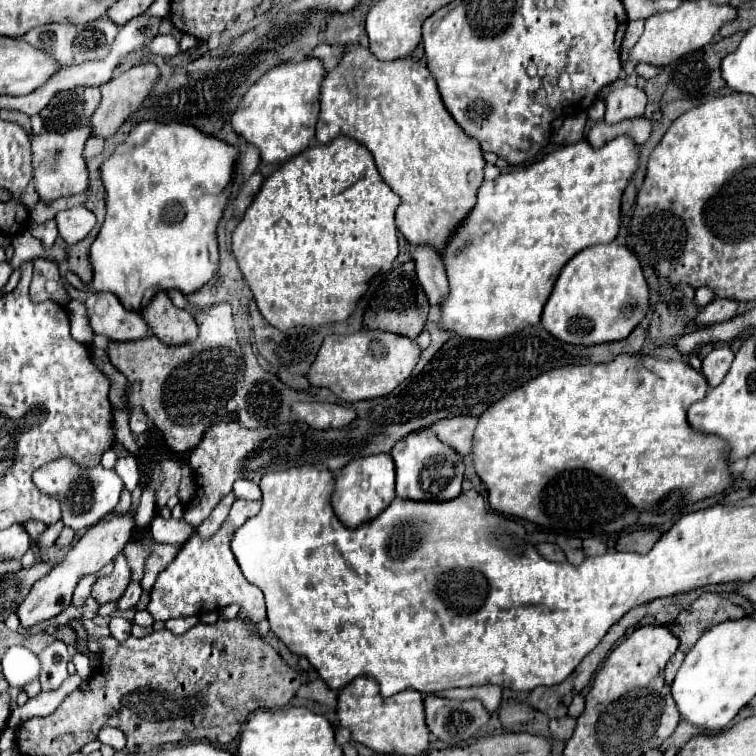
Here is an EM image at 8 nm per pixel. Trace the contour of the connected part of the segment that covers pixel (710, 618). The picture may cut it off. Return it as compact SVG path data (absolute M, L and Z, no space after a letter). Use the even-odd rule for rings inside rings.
M704 593L700 595L688 611L682 611L678 615L678 619L670 625L672 633L680 639L680 647L676 651L676 655L668 661L666 665L666 683L670 685L674 681L674 675L678 671L678 665L680 665L680 657L678 655L686 655L694 643L700 639L700 635L718 625L718 623L724 623L724 621L730 621L730 619L742 619L746 613L742 607L730 603L728 599L724 599L722 595L718 593Z

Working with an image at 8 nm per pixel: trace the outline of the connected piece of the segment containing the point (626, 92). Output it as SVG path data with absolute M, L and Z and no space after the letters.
M626 85L622 89L612 91L606 97L606 115L604 121L606 123L618 123L624 119L634 119L634 117L642 117L644 115L644 107L646 107L646 93L638 87Z

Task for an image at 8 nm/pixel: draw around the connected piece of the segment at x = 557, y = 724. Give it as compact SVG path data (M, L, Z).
M560 717L560 719L550 719L550 733L558 741L568 741L570 735L574 733L576 719L574 717Z

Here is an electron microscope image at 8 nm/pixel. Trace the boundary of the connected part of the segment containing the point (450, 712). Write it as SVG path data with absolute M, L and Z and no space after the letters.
M438 695L424 697L424 713L430 733L452 747L466 745L466 741L474 739L490 717L476 699L456 701Z

